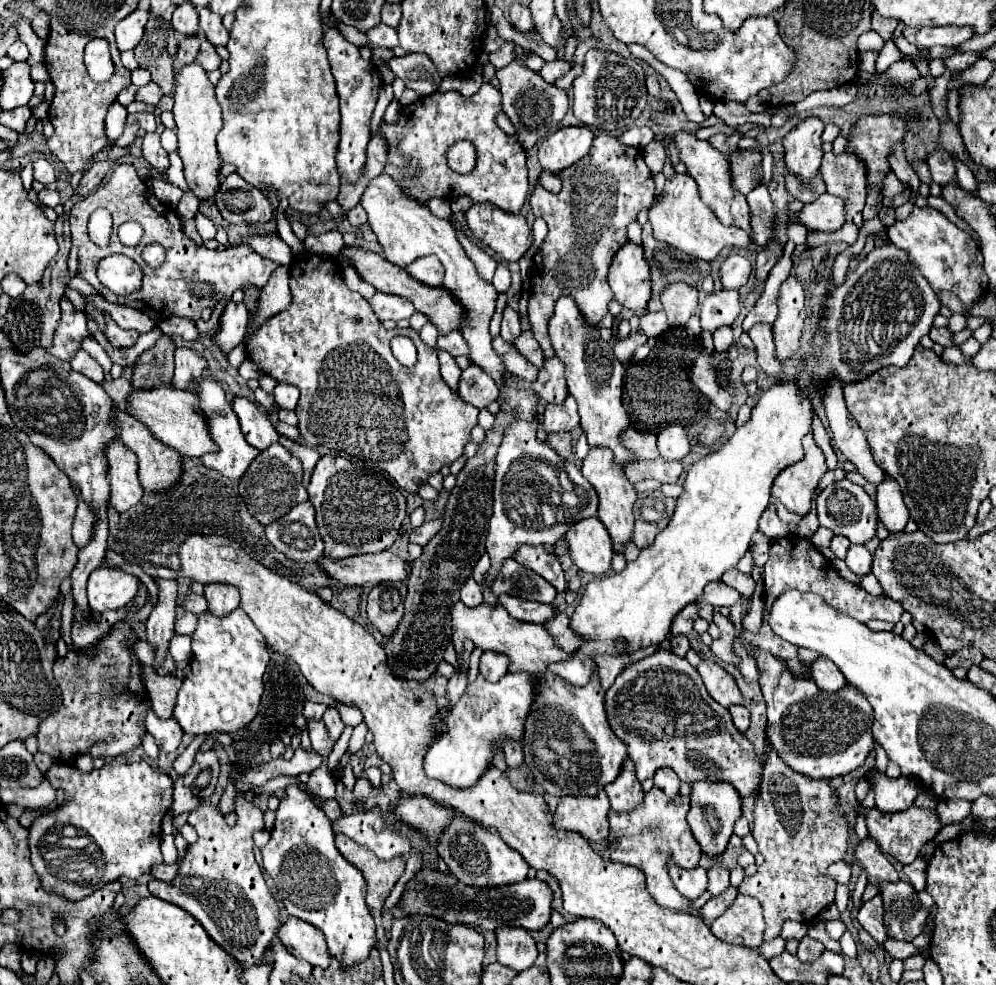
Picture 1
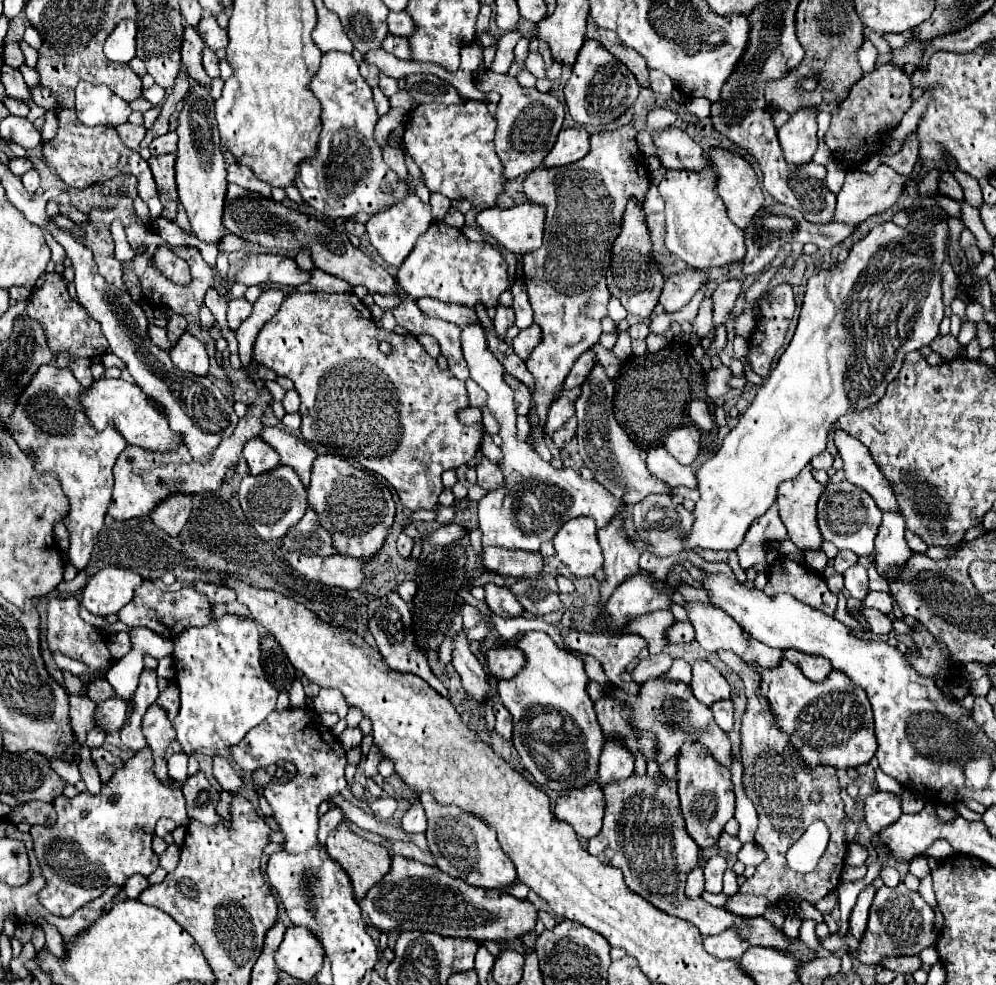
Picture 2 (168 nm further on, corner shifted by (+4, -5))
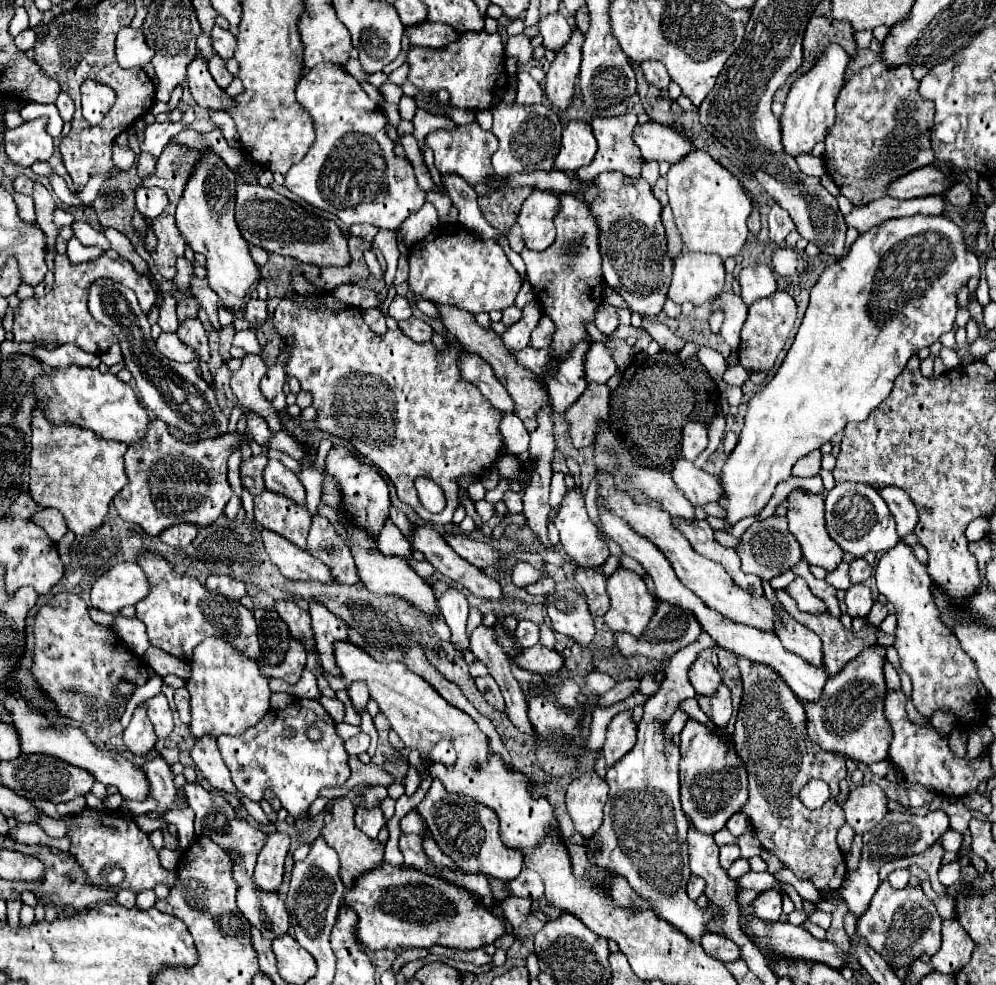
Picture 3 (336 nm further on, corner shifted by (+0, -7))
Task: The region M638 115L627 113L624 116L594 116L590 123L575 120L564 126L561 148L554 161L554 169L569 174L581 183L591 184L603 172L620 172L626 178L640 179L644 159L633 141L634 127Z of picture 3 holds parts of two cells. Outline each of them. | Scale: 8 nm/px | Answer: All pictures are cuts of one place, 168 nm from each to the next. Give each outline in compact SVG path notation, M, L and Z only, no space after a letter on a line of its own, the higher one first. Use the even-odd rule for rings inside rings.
M634 112L619 117L595 115L590 124L598 144L596 155L593 156L591 163L580 167L580 169L575 171L575 174L572 174L572 177L581 183L591 184L592 182L596 182L596 179L600 178L603 172L616 171L625 175L626 178L640 179L644 159L635 141L633 141L633 131L634 127L638 125L637 122L638 115Z
M572 120L564 126L554 169L572 176L580 167L591 163L597 149L598 144L591 124L583 120Z

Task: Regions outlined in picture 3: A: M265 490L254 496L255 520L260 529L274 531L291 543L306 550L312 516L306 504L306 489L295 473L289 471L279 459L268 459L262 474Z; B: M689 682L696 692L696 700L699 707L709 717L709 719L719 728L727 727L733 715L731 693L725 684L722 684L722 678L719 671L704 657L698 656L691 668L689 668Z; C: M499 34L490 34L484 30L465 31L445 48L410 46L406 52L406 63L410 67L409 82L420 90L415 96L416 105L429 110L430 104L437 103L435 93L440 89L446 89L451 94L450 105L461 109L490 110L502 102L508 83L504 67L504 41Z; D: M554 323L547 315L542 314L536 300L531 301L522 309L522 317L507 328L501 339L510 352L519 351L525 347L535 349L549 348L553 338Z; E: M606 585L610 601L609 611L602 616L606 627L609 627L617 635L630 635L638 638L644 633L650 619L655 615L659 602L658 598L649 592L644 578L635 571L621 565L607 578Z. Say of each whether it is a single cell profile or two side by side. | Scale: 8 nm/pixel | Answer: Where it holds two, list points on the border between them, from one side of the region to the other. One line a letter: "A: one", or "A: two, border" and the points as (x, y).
A: two, border (266, 488), (285, 494), (296, 502), (305, 504)
B: two, border (722, 684), (710, 697), (696, 695)
C: one
D: two, border (542, 314), (530, 332), (528, 346)
E: one

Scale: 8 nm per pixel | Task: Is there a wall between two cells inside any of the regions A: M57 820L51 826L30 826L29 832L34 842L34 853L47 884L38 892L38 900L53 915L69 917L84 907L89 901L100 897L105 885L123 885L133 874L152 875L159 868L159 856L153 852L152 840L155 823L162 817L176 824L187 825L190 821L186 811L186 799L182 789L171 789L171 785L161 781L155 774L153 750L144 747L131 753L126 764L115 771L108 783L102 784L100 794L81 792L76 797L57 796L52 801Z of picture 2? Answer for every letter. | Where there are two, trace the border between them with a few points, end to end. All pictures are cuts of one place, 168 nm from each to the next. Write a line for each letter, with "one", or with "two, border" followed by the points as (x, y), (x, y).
A: one

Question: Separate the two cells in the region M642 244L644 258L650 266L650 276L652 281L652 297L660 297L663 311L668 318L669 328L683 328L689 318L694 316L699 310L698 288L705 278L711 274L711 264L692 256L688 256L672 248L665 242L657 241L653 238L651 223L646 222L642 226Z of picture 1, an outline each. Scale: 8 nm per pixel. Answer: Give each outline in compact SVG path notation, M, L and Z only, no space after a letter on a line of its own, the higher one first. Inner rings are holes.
M649 221L642 226L642 229L642 244L640 245L643 247L644 258L650 266L652 297L660 297L661 293L665 291L665 288L668 288L671 284L681 282L696 287L699 286L705 278L710 276L711 264L709 262L688 256L681 252L681 250L672 248L665 242L657 241L653 238L652 227Z
M675 283L660 295L669 328L683 328L689 318L699 310L698 288L685 283Z

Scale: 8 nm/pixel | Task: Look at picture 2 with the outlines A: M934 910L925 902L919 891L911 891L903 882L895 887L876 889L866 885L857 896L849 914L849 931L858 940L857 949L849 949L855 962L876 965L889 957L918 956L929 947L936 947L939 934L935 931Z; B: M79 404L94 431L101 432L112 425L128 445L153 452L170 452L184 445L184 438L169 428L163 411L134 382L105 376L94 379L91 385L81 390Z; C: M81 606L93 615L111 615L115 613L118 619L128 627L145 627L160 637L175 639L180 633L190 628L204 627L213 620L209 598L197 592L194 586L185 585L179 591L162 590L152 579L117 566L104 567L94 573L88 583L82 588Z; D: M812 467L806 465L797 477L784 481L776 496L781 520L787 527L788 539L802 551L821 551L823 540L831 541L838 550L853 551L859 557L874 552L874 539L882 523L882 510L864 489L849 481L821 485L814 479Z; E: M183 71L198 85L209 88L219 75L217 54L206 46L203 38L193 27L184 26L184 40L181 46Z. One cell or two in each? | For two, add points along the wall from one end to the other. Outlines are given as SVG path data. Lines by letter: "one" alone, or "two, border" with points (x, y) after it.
A: two, border (876, 889), (869, 907), (863, 935), (859, 940)
B: one
C: two, border (142, 576), (142, 580), (134, 589), (131, 599), (115, 613)
D: two, border (825, 486), (816, 505), (817, 527), (823, 539)
E: two, border (206, 46), (201, 52), (201, 64), (206, 74), (212, 79)

